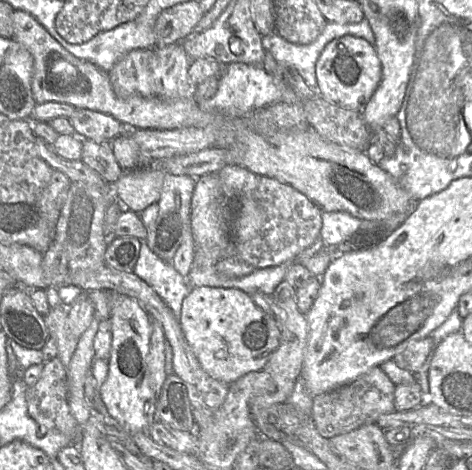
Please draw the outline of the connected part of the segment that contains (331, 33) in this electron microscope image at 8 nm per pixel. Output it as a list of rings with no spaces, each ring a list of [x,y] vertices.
[[[364,18],[359,23],[337,24],[327,22],[317,39],[307,45],[297,45],[286,41],[276,32],[262,36],[262,45],[275,58],[279,68],[293,66],[305,83],[318,91],[316,64],[325,46],[344,35],[352,35],[367,40],[375,47],[376,38],[369,21]]]

